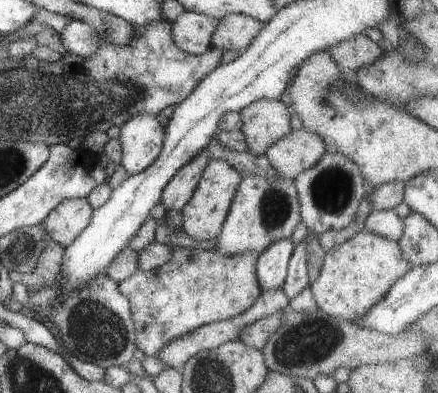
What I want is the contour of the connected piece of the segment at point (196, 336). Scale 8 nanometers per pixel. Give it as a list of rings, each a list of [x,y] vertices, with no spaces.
[[[255,302],[249,309],[246,309],[242,314],[229,318],[228,320],[221,320],[220,322],[211,322],[207,325],[198,327],[193,331],[190,331],[184,336],[175,338],[170,341],[165,347],[162,347],[155,355],[162,361],[167,368],[181,369],[185,365],[186,361],[189,361],[190,357],[193,357],[199,350],[211,350],[212,348],[218,348],[226,341],[235,340],[238,337],[238,333],[241,328],[246,325],[257,321],[259,318],[270,316],[277,312],[281,312],[289,307],[289,303],[257,303]]]

